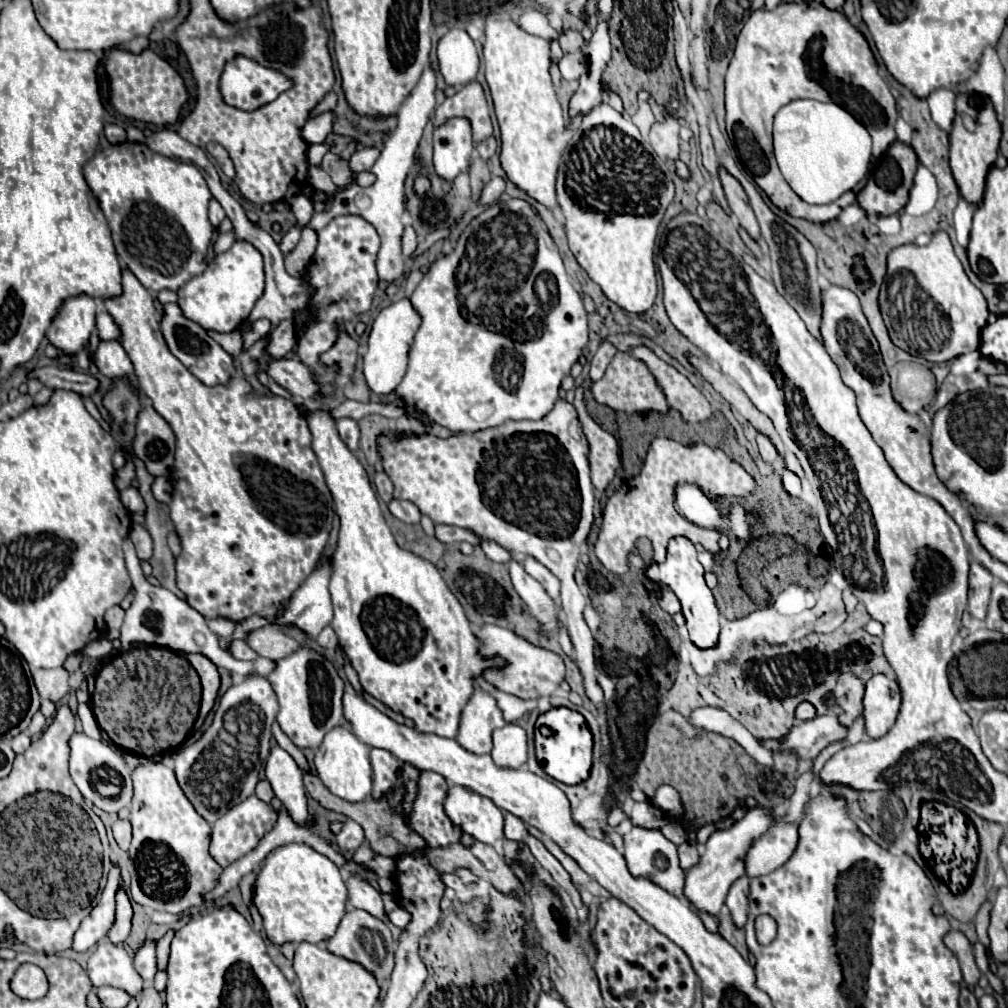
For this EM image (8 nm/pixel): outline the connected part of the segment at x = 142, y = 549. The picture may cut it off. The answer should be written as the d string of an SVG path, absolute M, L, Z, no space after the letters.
M133 524L129 538L135 544L139 560L149 560L153 554L153 544L151 544L151 536L147 534L147 530L141 524Z

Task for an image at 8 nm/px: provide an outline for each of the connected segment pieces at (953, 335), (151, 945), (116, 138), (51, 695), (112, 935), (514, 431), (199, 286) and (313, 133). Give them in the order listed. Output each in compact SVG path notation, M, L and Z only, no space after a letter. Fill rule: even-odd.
M935 232L927 246L905 244L889 252L887 276L881 286L879 306L893 344L911 354L919 354L929 362L947 362L965 352L977 350L981 344L981 330L989 318L987 300L981 290L967 278L959 258L953 252L947 232Z
M145 940L145 942L137 948L135 958L133 958L133 962L135 962L135 966L137 966L137 972L139 972L141 978L147 980L147 982L151 982L153 976L155 976L155 972L157 972L155 946L157 946L155 940Z
M107 124L105 126L105 138L111 142L111 144L119 144L119 142L125 142L125 130L117 124Z
M65 668L33 672L33 680L35 680L35 686L37 686L41 698L47 698L51 702L59 702L69 694L67 678L69 678L69 672Z
M125 888L117 890L115 900L117 900L117 912L115 912L115 922L109 930L109 940L113 944L119 944L119 942L125 942L125 938L129 936L133 912L131 912L131 902L129 902L129 896L127 896Z
M557 400L553 410L539 422L505 422L501 426L479 430L473 434L455 432L449 438L437 438L431 434L381 434L377 440L377 450L383 462L383 470L395 486L393 498L413 502L421 510L421 514L429 516L435 524L467 528L483 540L495 540L511 554L533 556L561 580L561 614L573 642L573 658L583 676L587 698L595 706L603 706L603 688L597 684L595 678L595 640L583 620L585 598L573 580L581 544L587 540L593 524L595 504L589 470L589 442L577 418L575 406L567 400ZM483 492L489 496L489 502L483 502Z
M237 240L227 252L217 254L201 274L193 276L183 288L177 290L177 304L183 316L193 318L193 322L201 324L207 330L233 332L245 322L257 298L261 298L263 288L265 276L261 252L253 244Z
M323 112L319 116L313 116L303 128L303 138L309 144L325 142L325 138L331 134L331 126L333 126L333 112Z

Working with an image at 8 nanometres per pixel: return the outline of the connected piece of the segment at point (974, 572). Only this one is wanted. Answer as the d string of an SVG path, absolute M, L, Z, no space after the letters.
M971 562L969 570L969 612L983 620L989 606L989 594L993 586L993 576L979 562Z

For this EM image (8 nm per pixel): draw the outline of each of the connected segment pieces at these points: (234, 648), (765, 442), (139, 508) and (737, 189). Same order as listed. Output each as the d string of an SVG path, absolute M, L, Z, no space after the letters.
M229 644L227 652L237 660L255 660L257 654L247 644Z
M757 432L757 446L759 446L759 452L761 452L761 456L763 456L765 462L773 462L775 460L777 450L775 450L773 442L765 434L761 434L761 432Z
M133 486L121 492L121 502L123 502L123 506L125 506L131 514L143 514L143 512L145 512L145 502L143 502L143 498L139 496L139 490L133 488Z
M719 166L719 178L721 178L721 184L723 184L723 190L725 190L729 206L733 210L733 214L739 218L739 224L757 240L759 234L761 234L759 232L759 224L757 224L755 214L753 214L753 210L749 206L749 198L745 194L743 186L723 166Z

